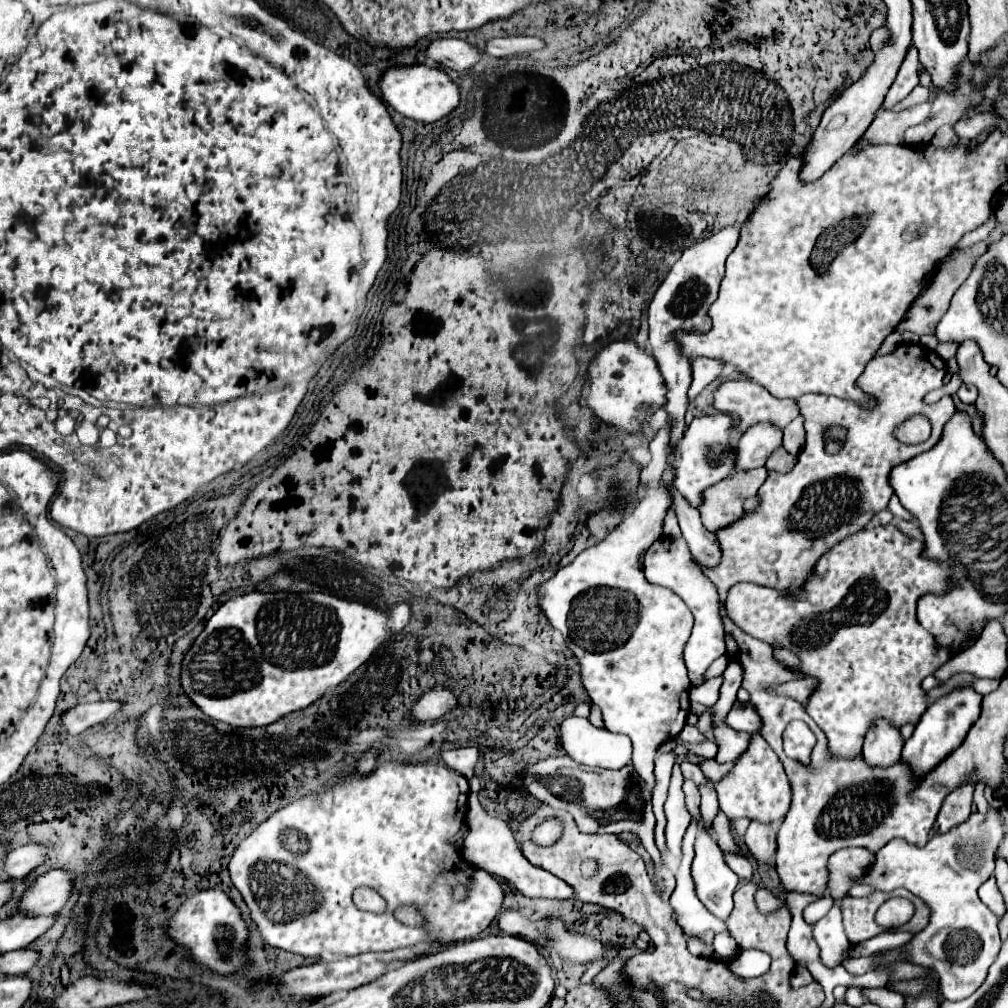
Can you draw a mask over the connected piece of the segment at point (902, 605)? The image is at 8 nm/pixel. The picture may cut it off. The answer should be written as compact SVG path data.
M897 525L865 527L865 531L859 531L853 539L845 539L845 543L839 543L819 559L813 575L807 579L815 585L811 591L805 587L797 595L785 595L755 583L739 583L729 591L727 613L745 633L769 643L781 663L797 667L805 677L819 679L819 687L805 707L815 723L823 727L829 747L837 757L862 754L863 737L869 723L873 723L873 717L887 717L895 727L917 723L921 713L927 709L927 695L921 689L921 681L953 655L951 649L939 647L933 635L929 635L915 617L921 593L943 593L951 587L949 567L945 563L925 559L921 551L923 543L909 539Z

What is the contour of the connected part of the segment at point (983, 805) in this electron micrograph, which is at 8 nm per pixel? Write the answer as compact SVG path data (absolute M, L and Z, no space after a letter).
M977 783L973 793L973 801L977 806L977 810L981 813L987 812L989 808L989 804L984 797L984 788L983 783Z

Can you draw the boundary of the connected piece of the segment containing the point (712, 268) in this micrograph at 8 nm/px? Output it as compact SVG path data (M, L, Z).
M755 195L755 199L749 203L747 211L741 215L741 219L735 225L729 225L725 229L721 229L719 233L695 243L693 247L689 247L681 259L671 267L669 275L663 279L663 283L659 285L651 305L649 305L649 343L653 349L653 357L659 365L659 371L663 375L663 381L667 385L667 401L665 401L665 411L669 417L669 423L673 425L669 429L669 451L673 451L677 447L677 443L681 441L683 433L685 433L685 411L689 407L689 385L693 381L693 371L691 371L691 363L689 359L685 359L685 355L679 349L679 343L675 341L675 333L677 331L697 331L697 333L707 333L711 329L711 317L709 317L709 305L717 299L719 293L719 285L721 279L725 275L725 259L727 255L737 247L739 235L741 235L741 227L745 225L747 217L755 211L755 207L761 203L761 195Z

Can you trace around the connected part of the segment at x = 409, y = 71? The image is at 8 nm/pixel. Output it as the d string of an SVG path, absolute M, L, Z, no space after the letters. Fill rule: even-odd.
M423 63L413 65L413 67L393 67L389 69L381 83L379 89L383 93L383 99L401 115L409 117L409 119L417 119L417 121L439 121L445 115L449 115L451 111L455 111L461 103L461 89L459 83L453 81L445 71L435 69L435 67L427 67Z

